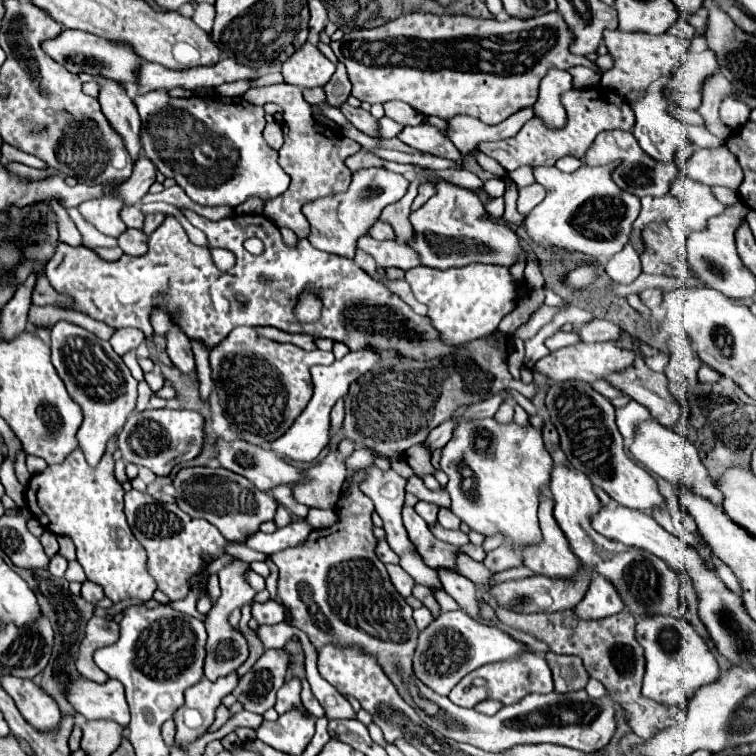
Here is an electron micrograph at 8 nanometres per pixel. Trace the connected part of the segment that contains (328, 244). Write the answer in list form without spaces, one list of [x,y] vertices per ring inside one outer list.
[[[368,168],[368,170],[354,172],[348,192],[314,200],[304,206],[304,214],[312,226],[312,232],[308,236],[310,244],[330,254],[354,258],[356,240],[364,236],[368,228],[378,220],[384,206],[398,202],[406,194],[408,184],[410,182],[402,174],[394,174],[384,168]]]

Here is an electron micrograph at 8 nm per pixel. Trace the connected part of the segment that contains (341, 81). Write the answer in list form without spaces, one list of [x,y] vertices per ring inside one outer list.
[[[338,62],[336,64],[338,68],[336,68],[336,72],[334,72],[334,76],[326,82],[326,86],[324,86],[324,90],[326,90],[326,96],[328,96],[328,104],[330,106],[334,106],[334,108],[338,108],[342,102],[346,102],[346,98],[350,96],[350,80],[348,80],[348,76],[346,76],[346,68],[344,68],[344,64],[342,62]]]

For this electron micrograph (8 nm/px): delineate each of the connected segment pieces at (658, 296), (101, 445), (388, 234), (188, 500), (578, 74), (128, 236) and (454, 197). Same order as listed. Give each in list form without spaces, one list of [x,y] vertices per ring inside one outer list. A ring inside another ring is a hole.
[[[658,288],[644,290],[644,292],[640,294],[640,300],[642,300],[650,310],[656,310],[658,304],[660,304],[660,300],[662,300],[662,290],[658,290]]]
[[[66,320],[56,322],[52,328],[52,364],[68,388],[68,394],[84,412],[84,422],[78,430],[78,446],[82,448],[86,462],[98,466],[100,458],[106,454],[108,440],[118,434],[136,408],[138,382],[106,340],[100,340]]]
[[[376,222],[368,234],[376,240],[394,240],[394,232],[386,222]]]
[[[182,468],[172,480],[172,486],[176,488],[178,508],[182,508],[192,518],[208,520],[228,540],[242,542],[248,534],[256,532],[262,522],[272,520],[276,512],[276,500],[268,492],[254,488],[250,480],[224,468]]]
[[[576,66],[570,70],[572,76],[574,76],[574,86],[576,88],[592,88],[592,86],[598,86],[600,84],[600,74],[590,70],[590,68],[584,68],[584,66]]]
[[[128,228],[124,232],[124,236],[118,236],[118,246],[126,252],[126,254],[132,254],[132,256],[142,256],[146,250],[148,250],[148,236],[136,228]]]
[[[436,178],[434,188],[436,194],[422,208],[410,214],[410,222],[414,226],[410,246],[420,254],[422,264],[440,270],[472,262],[506,264],[506,268],[510,268],[520,256],[526,260],[526,250],[518,234],[504,224],[492,222],[474,192],[442,178]]]

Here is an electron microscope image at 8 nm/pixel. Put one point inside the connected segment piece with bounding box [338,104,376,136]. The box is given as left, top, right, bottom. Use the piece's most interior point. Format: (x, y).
(364, 121)

